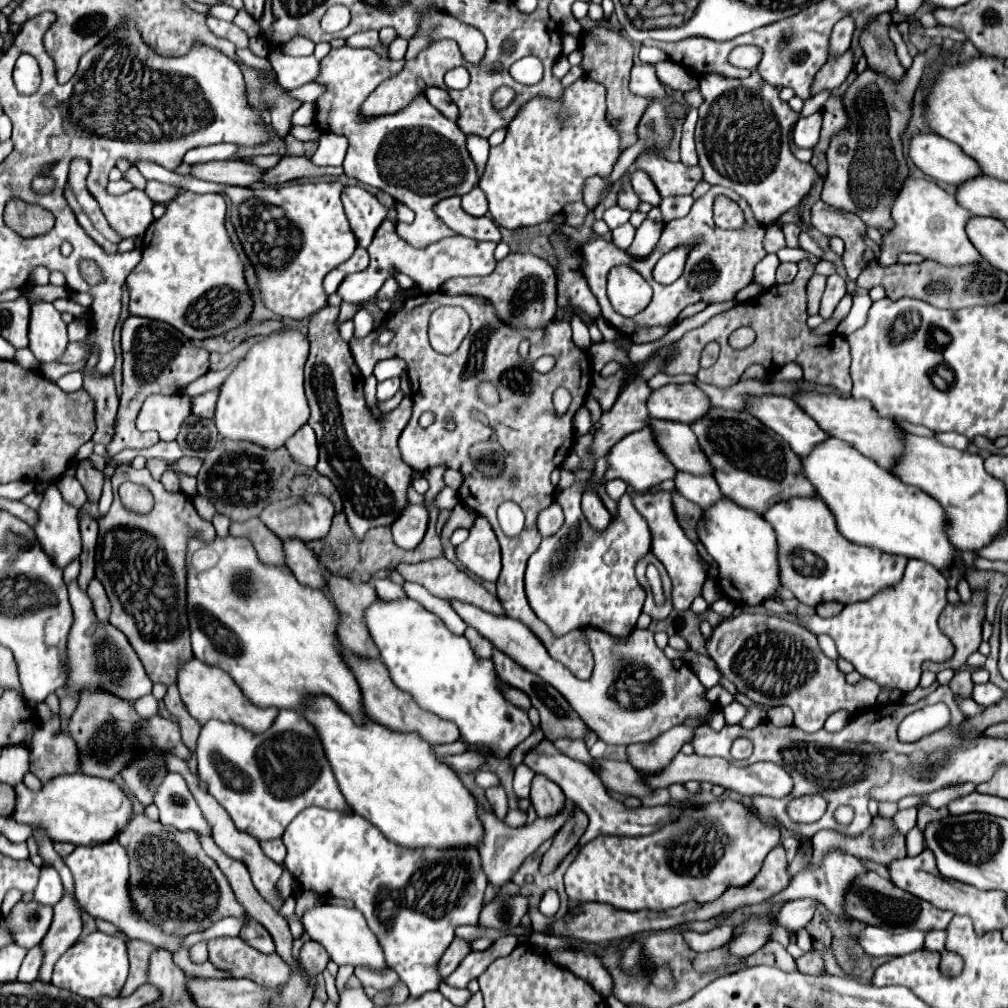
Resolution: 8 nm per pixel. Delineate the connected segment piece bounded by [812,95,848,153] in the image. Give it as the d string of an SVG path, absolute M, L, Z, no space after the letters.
M832 95L822 107L822 131L812 153L826 153L830 139L844 129L848 129L848 113L844 109L844 101L842 97Z

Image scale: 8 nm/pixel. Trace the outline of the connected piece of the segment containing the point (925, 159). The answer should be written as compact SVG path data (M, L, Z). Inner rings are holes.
M932 133L916 135L910 141L908 153L926 175L942 183L960 185L960 181L968 181L968 177L982 175L980 165L976 165L976 161L972 161L958 145Z

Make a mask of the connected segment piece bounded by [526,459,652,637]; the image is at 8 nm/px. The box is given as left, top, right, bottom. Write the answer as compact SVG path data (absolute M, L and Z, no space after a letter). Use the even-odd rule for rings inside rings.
M584 459L582 467L574 473L576 483L558 495L556 501L564 509L564 525L552 537L544 537L538 551L532 553L532 557L528 559L526 597L532 611L552 629L554 635L564 635L572 629L582 629L582 627L596 627L596 629L604 629L608 633L624 637L634 629L642 613L646 593L636 581L634 567L636 567L636 561L650 549L652 541L648 533L648 523L644 523L644 517L636 513L636 507L632 505L632 499L628 495L623 495L617 502L618 517L613 516L610 529L606 529L604 533L596 533L588 525L586 517L580 511L580 495L582 495L582 485L592 475L592 469L594 469L592 459L590 461Z

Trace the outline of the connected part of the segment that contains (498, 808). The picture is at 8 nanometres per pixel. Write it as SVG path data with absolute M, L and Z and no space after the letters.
M496 785L496 787L492 787L492 789L486 789L486 799L490 801L496 817L498 817L498 819L504 819L506 811L508 811L508 801L506 801L504 785Z

